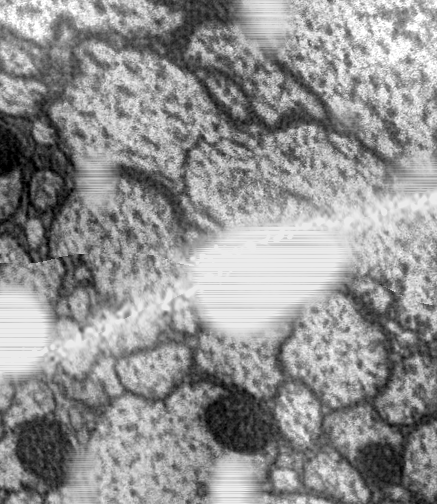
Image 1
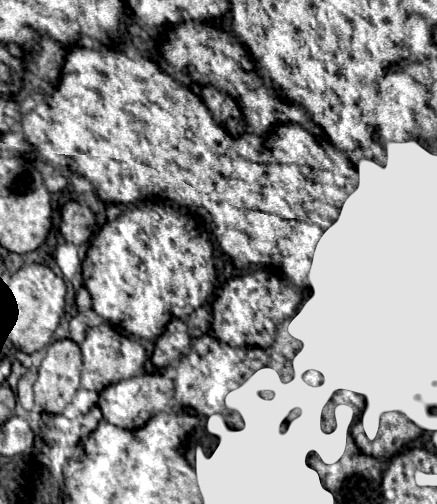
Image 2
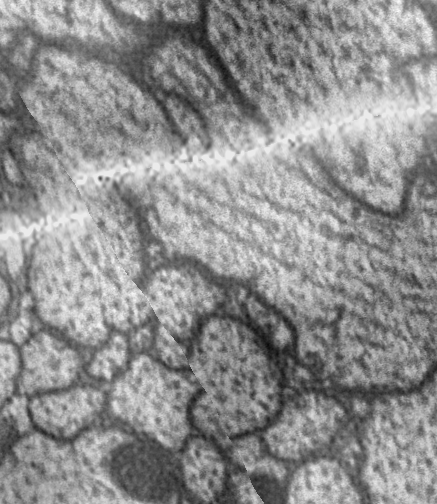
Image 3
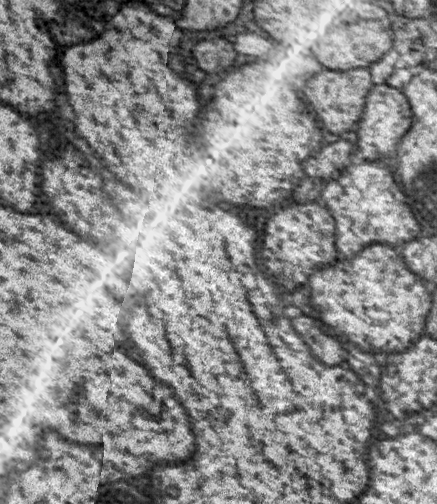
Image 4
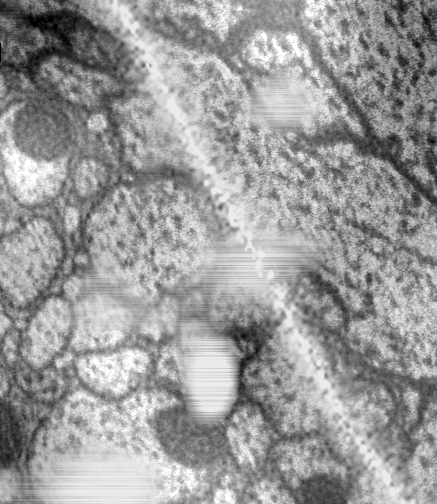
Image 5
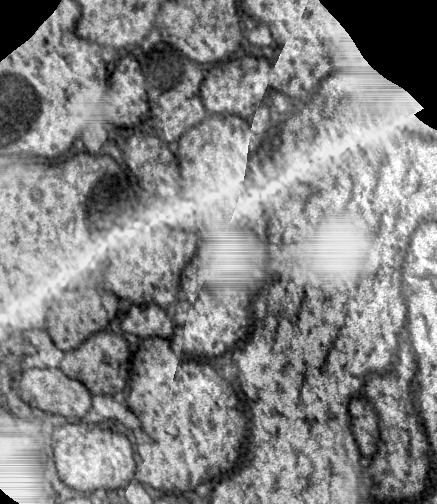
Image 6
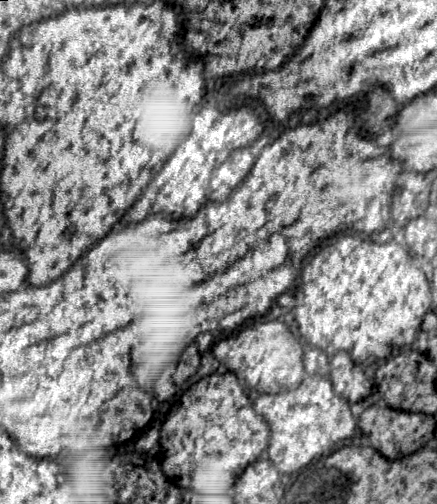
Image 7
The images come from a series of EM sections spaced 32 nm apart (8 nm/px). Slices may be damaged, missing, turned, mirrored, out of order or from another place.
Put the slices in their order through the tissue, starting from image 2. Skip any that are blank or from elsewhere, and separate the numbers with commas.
2, 4, 6, 3, 1, 5, 7

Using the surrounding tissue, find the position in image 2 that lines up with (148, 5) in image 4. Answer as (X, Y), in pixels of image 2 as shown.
(30, 140)

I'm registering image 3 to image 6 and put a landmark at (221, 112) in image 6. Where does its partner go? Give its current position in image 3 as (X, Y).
(269, 424)

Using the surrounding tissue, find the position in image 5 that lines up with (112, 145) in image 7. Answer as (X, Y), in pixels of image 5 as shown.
(391, 73)

